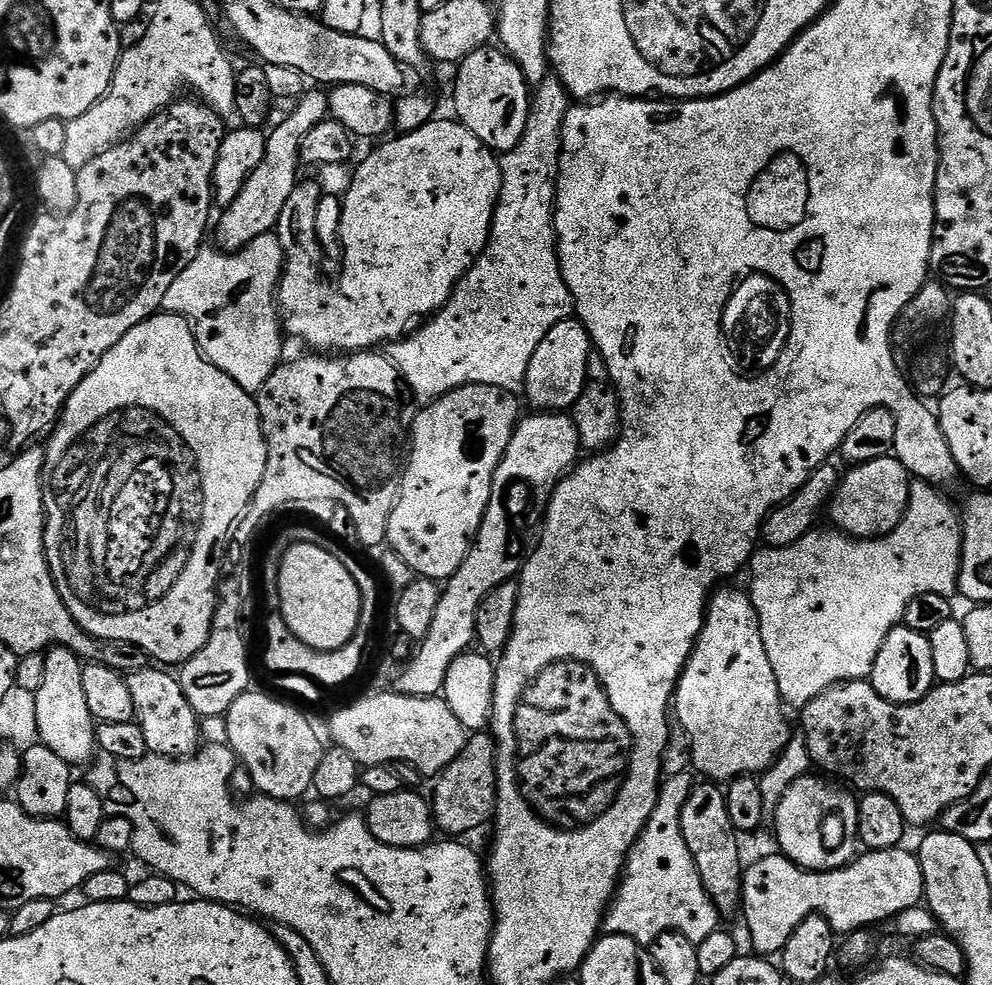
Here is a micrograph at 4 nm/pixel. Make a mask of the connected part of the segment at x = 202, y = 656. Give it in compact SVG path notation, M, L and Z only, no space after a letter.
M220 626L208 637L198 654L184 661L178 679L197 716L224 716L236 699L249 691L252 668L248 665L248 650L249 645L236 633L235 627Z

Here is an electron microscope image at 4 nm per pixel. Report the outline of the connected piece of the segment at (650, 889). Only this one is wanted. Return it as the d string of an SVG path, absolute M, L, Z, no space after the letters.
M689 772L663 781L652 820L628 853L620 886L606 913L603 931L609 936L629 936L651 946L662 934L680 932L698 945L721 927L722 913L704 888L682 830L682 810L694 787L693 773Z

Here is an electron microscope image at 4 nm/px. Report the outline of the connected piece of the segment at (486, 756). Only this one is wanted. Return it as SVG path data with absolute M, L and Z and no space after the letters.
M491 731L473 732L467 737L460 757L454 761L446 771L440 773L435 781L436 793L430 796L434 824L452 838L464 838L467 832L480 828L484 823L491 821L496 815L498 801L498 771L496 754L496 737Z

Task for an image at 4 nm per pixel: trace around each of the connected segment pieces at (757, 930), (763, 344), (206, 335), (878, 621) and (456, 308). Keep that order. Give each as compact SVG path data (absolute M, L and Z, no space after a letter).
M907 847L887 848L881 852L871 850L857 855L845 868L835 868L829 872L812 872L808 868L799 868L793 860L783 854L764 856L742 872L742 913L748 919L748 932L752 935L752 944L757 953L783 953L790 934L806 922L806 918L823 914L837 934L851 934L871 929L871 924L891 921L900 912L910 910L924 900L924 879L922 866L915 851L907 852Z
M771 276L743 277L732 289L724 311L724 338L731 355L748 370L767 370L779 360L792 329L792 303Z
M275 231L267 232L265 236L260 236L254 242L250 242L240 252L221 252L215 247L201 247L199 254L194 258L194 262L190 262L190 266L186 266L186 270L182 270L182 274L178 274L178 278L174 278L174 283L170 286L170 290L166 290L166 298L164 299L162 308L165 313L182 316L185 320L194 325L196 334L196 344L200 347L204 357L207 358L214 366L218 366L218 370L222 370L226 374L230 374L230 378L234 378L234 382L238 382L238 386L242 386L247 392L256 394L262 386L266 386L266 382L270 378L270 374L274 374L274 370L280 367L284 352L285 333L282 331L282 316L278 311L278 293L280 291L280 277L284 275L286 267L286 259L284 255L284 244L276 237Z
M913 479L908 490L908 508L904 517L900 519L900 525L889 532L887 536L875 538L857 538L848 535L847 532L831 530L832 532L820 532L813 530L806 533L798 542L794 542L785 548L770 548L767 546L753 551L750 561L752 568L752 588L750 595L754 602L754 610L758 614L758 626L762 634L762 642L766 650L766 658L770 658L770 666L774 666L774 678L778 682L780 699L785 705L803 710L814 698L818 698L820 692L832 687L834 684L842 684L850 680L868 680L872 674L872 667L878 658L878 650L882 650L882 642L893 630L901 627L906 606L918 598L918 594L942 594L952 598L957 595L960 587L960 551L964 545L964 533L962 531L962 516L950 501L944 497L945 493L937 488L935 484L927 480Z
M555 74L548 75L535 89L534 95L531 97L528 109L528 125L524 131L524 136L518 142L518 146L514 146L514 150L503 153L499 157L498 175L502 178L502 190L500 191L500 201L494 214L492 233L488 235L488 245L485 246L483 254L477 258L474 266L470 266L467 274L456 284L456 288L444 308L441 308L427 322L421 323L415 332L405 336L402 340L387 345L386 354L396 363L396 369L403 376L405 385L421 405L430 404L433 400L442 398L448 392L453 392L456 388L461 388L467 384L494 386L495 388L500 388L503 392L513 394L523 393L526 370L530 370L530 358L534 358L534 350L538 350L538 345L541 344L542 338L546 338L546 334L550 334L550 330L554 330L554 326L558 326L558 322L569 319L573 315L572 295L564 281L564 275L560 269L560 255L556 249L556 177L560 174L560 150L564 135L564 119L569 107L568 89L564 87L564 83L561 82L559 76Z

